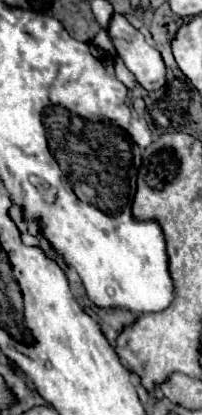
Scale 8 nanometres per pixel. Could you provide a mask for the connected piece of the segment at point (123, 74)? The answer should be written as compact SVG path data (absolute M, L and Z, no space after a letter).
M119 58L114 60L114 71L117 74L117 78L129 88L129 90L133 90L133 86L137 84L137 80L135 80L135 76L129 72L127 66L123 64L123 61Z

